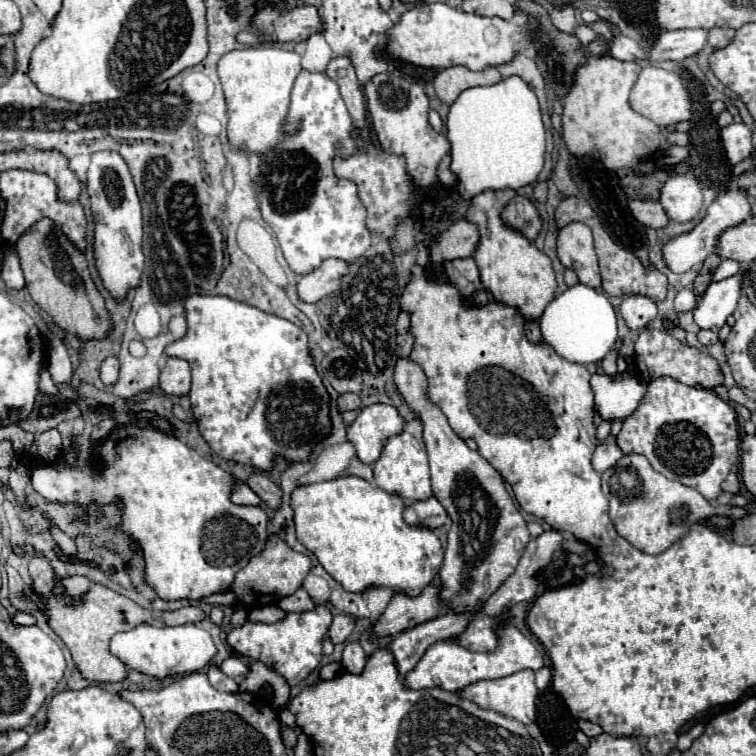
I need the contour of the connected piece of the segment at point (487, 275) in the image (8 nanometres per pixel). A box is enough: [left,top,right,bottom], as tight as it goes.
[466,189,556,321]

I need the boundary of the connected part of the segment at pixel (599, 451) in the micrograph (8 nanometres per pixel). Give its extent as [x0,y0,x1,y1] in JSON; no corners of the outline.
[592,441,622,473]

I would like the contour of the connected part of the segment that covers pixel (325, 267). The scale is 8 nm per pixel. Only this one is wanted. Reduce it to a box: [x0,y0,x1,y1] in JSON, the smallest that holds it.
[298,259,350,303]

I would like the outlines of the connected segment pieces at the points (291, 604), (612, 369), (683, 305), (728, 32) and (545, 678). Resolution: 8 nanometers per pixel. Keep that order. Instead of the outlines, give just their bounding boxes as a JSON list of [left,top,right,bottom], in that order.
[[278,587,316,613],[602,339,622,375],[676,289,696,311],[708,27,734,49],[535,667,552,692]]

